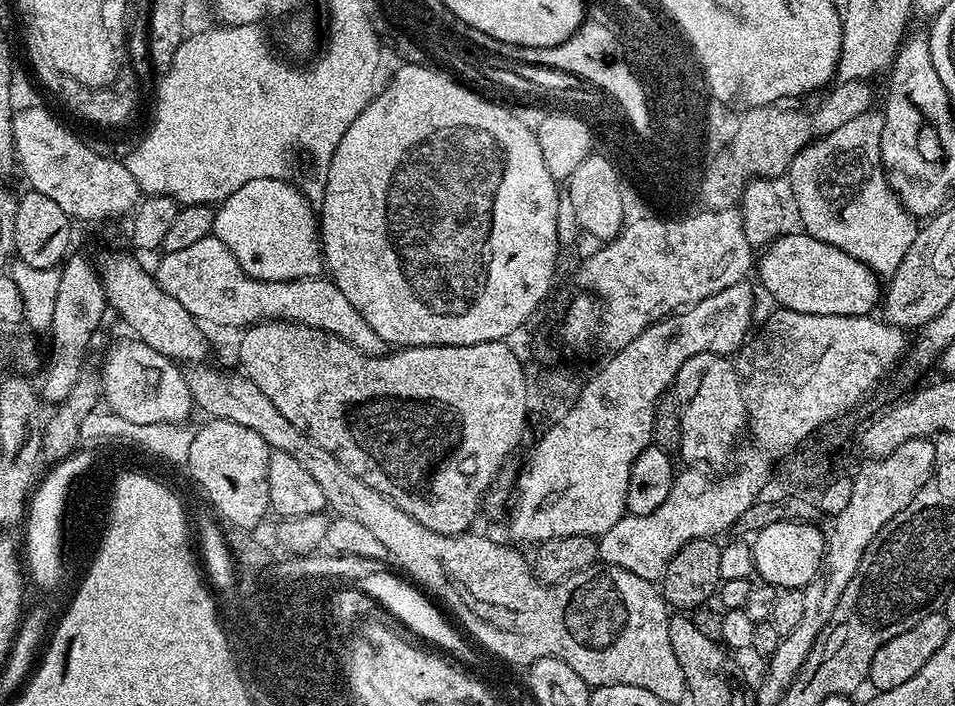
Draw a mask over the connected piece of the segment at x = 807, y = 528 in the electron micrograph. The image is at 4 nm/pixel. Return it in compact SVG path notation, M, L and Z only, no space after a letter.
M802 521L775 522L755 533L751 541L754 572L763 583L772 584L778 590L798 588L803 590L814 578L824 557L826 536L815 524Z

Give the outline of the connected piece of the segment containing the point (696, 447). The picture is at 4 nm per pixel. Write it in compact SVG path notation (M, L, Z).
M709 352L694 354L694 358L682 362L678 370L674 381L674 399L678 405L682 430L679 459L684 459L688 466L726 463L732 447L733 452L737 447L736 439L745 435L748 422L735 363L728 356Z

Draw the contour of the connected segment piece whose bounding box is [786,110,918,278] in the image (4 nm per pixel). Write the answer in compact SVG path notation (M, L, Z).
M883 111L858 114L858 118L846 122L846 126L838 126L838 130L807 144L788 167L786 181L792 187L792 196L796 199L797 206L808 212L804 216L803 231L830 246L838 246L838 250L846 250L850 258L858 258L858 262L870 266L870 270L877 276L890 278L894 270L898 270L902 258L906 258L910 242L914 242L918 220L901 206L900 199L888 185L880 153L883 125Z

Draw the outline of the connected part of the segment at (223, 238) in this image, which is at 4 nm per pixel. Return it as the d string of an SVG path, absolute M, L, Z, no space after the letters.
M254 178L254 182L246 182L242 190L234 190L215 209L212 235L228 247L244 273L255 280L304 280L308 276L319 277L325 267L317 213L308 205L309 197L297 185L296 189L288 183L287 179Z

